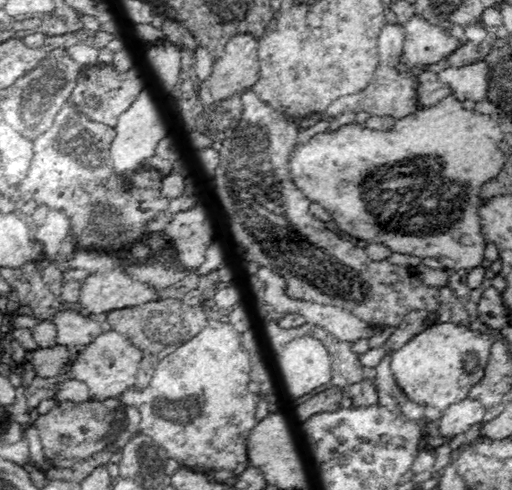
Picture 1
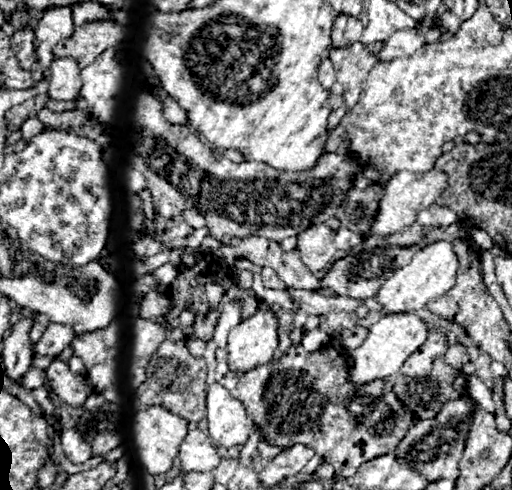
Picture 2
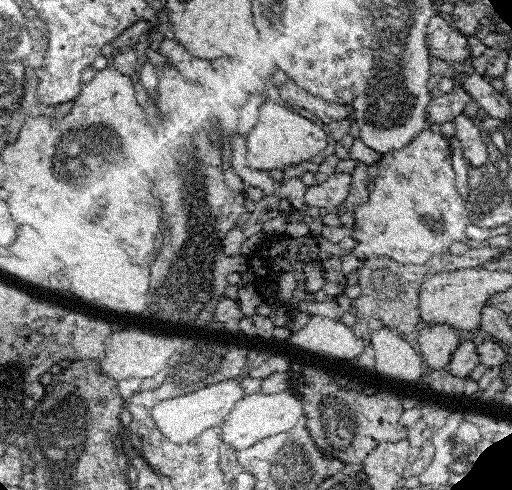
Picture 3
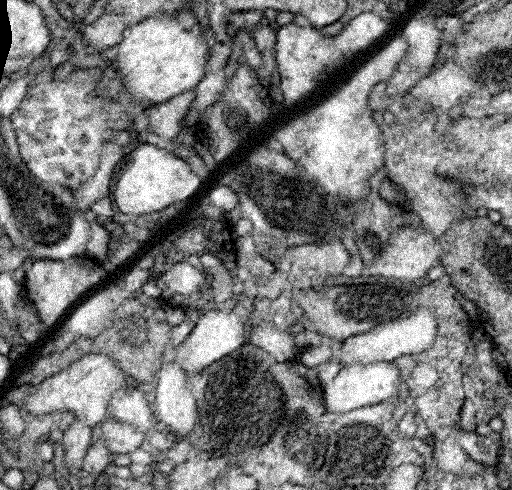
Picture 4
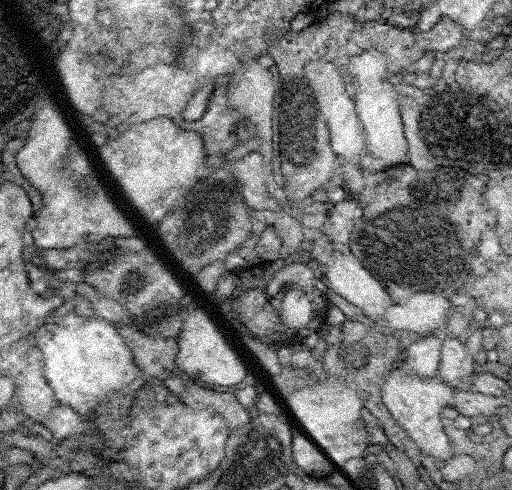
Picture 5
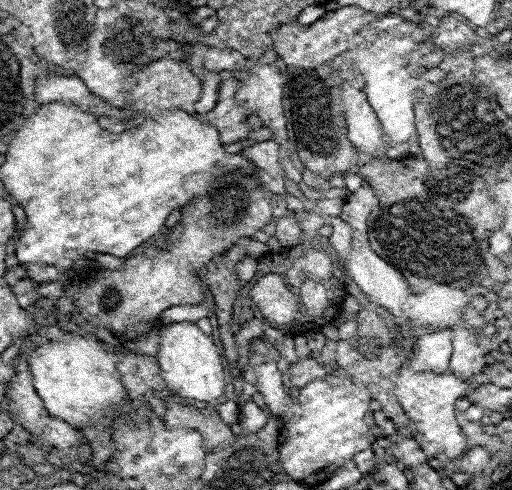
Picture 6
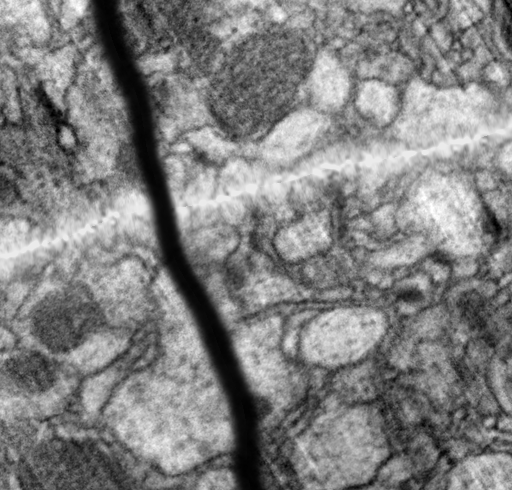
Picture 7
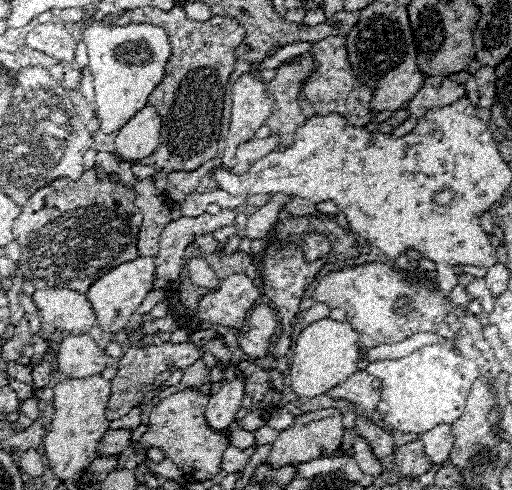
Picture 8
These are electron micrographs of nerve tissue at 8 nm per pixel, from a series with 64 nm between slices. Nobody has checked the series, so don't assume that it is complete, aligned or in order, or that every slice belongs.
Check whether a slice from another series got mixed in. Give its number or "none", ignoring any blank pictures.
none

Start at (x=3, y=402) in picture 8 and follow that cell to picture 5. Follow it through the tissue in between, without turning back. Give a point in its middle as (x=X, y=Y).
(x=469, y=404)

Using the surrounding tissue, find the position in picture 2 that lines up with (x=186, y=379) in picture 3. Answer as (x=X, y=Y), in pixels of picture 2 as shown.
(x=393, y=259)

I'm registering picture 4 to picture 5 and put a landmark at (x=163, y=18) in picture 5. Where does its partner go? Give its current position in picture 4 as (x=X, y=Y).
(x=482, y=167)

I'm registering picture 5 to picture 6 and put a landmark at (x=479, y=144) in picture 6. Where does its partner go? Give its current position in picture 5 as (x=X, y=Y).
(x=470, y=151)

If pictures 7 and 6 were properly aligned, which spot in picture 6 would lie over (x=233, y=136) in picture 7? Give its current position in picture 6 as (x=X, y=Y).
(x=371, y=227)

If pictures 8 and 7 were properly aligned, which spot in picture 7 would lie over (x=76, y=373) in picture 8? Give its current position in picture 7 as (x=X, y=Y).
(x=397, y=100)

